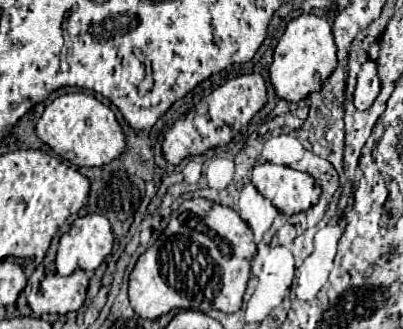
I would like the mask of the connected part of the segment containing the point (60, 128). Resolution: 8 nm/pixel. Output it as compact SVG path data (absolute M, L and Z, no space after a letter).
M66 93L54 99L40 117L36 133L62 159L68 159L78 167L106 165L112 159L120 157L126 147L126 137L120 123L116 121L114 111L108 105L100 103L94 95L86 93Z

